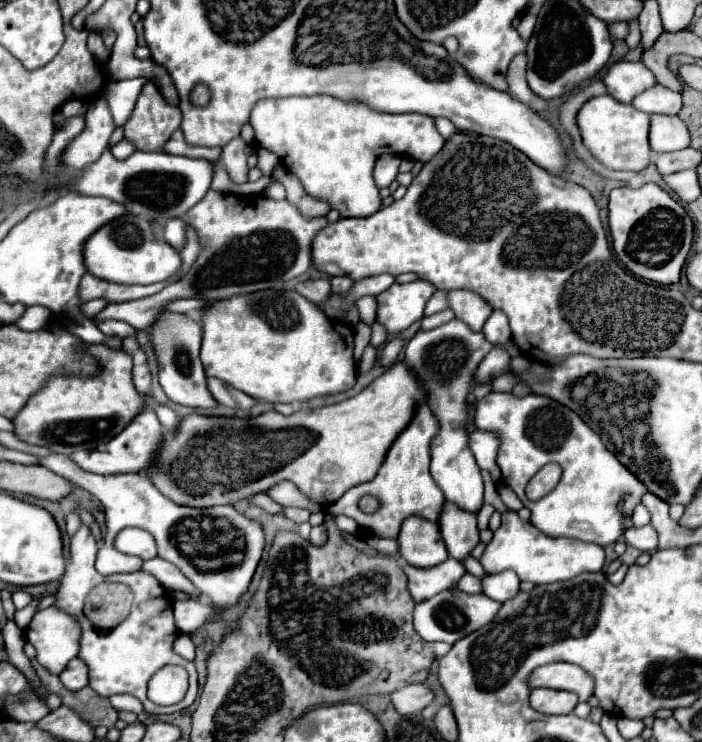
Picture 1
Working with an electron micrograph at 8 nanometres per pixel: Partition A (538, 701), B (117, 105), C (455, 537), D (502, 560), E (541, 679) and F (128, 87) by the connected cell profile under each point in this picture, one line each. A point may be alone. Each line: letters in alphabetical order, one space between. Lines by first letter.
A
B F
C
D
E

